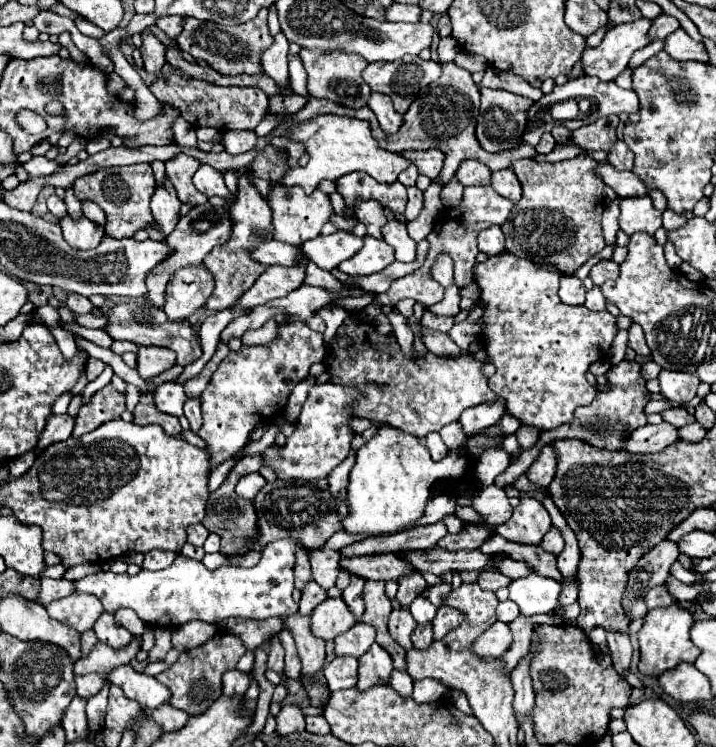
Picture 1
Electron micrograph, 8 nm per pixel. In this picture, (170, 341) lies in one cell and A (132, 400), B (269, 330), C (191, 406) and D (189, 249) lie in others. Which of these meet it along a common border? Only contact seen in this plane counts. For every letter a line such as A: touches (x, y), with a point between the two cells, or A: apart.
A: apart
B: apart
C: apart
D: touches (152, 304)

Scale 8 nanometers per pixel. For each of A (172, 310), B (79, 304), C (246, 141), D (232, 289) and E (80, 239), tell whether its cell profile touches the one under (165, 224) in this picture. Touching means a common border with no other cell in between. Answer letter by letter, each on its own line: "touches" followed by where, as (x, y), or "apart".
A: apart
B: apart
C: apart
D: apart
E: apart

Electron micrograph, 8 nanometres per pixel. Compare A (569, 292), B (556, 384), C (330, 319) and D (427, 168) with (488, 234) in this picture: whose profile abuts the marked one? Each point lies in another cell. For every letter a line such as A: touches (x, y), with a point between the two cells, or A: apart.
A: apart
B: touches (497, 254)
C: apart
D: apart

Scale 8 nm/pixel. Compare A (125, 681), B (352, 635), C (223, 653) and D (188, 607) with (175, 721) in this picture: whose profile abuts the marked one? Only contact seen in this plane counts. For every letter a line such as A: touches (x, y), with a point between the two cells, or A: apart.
A: touches (158, 708)
B: apart
C: touches (181, 709)
D: apart

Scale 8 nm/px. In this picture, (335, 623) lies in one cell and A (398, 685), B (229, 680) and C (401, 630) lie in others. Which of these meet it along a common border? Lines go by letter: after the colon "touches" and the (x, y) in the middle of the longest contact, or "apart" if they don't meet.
A: apart
B: apart
C: apart

